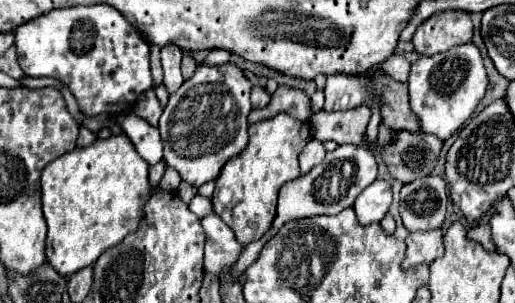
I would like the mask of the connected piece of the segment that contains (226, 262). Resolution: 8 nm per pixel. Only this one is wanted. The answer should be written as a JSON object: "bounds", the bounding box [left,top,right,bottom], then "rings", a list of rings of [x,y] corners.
{"bounds":[202,212,244,276],"rings":[[[214,212],[202,218],[202,226],[206,232],[204,270],[208,274],[220,276],[224,270],[232,268],[238,262],[244,246],[234,238],[234,232]]]}

